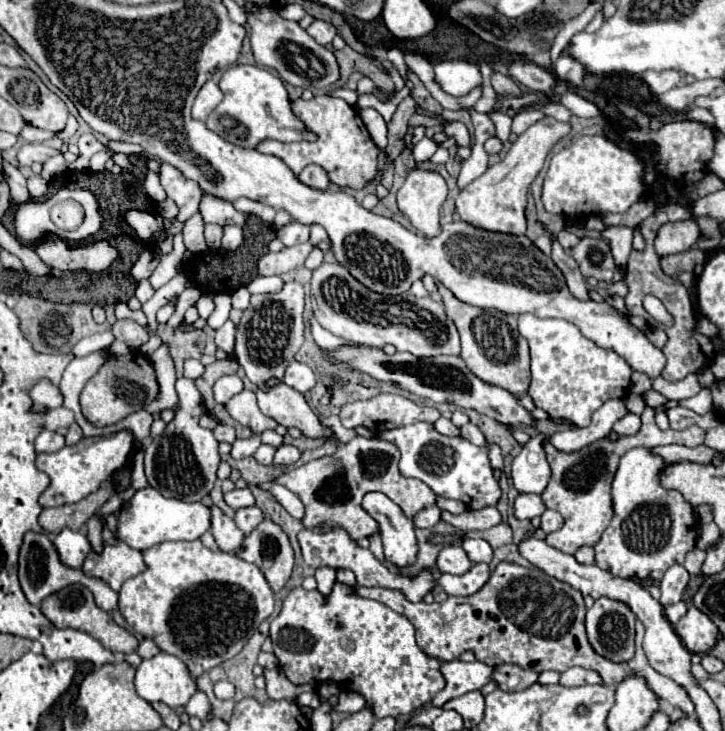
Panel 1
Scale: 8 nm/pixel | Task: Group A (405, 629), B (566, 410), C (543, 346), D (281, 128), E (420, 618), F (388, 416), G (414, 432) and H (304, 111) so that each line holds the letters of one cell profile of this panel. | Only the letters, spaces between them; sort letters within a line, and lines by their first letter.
A
B C
D
E
F
G
H

